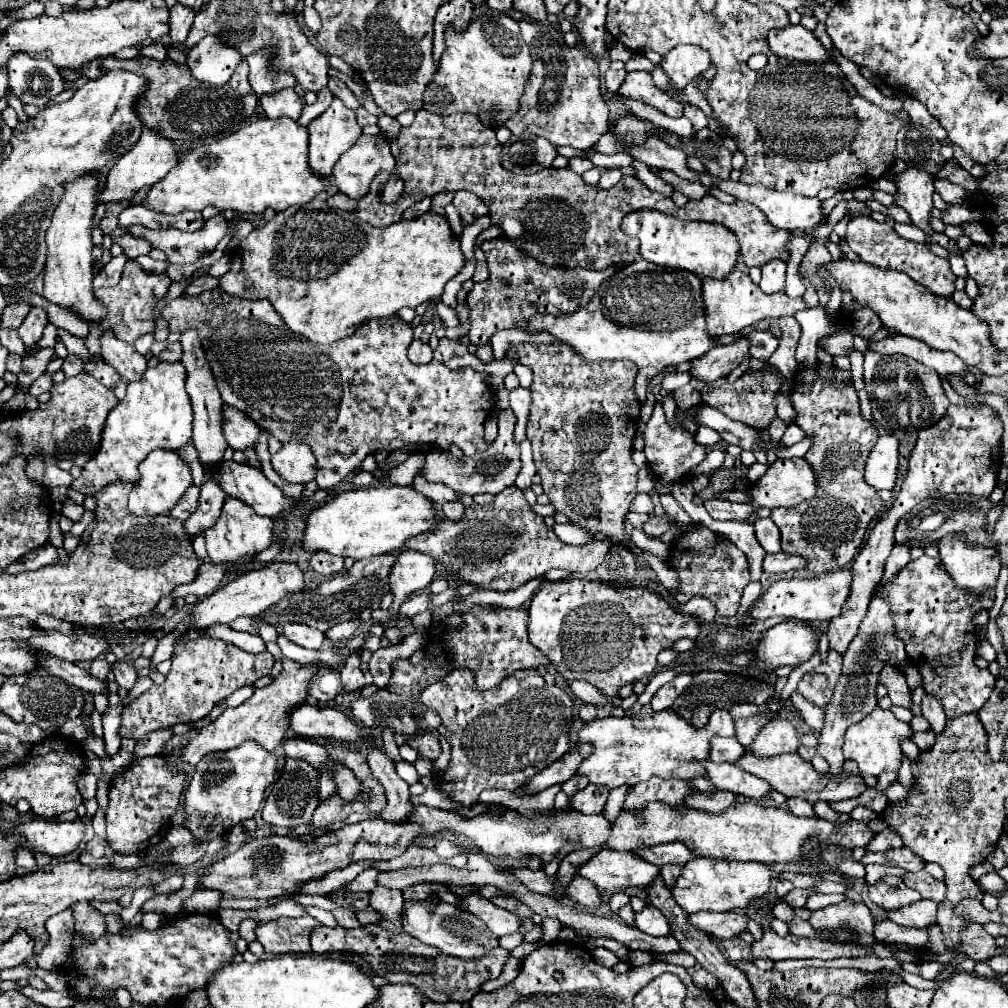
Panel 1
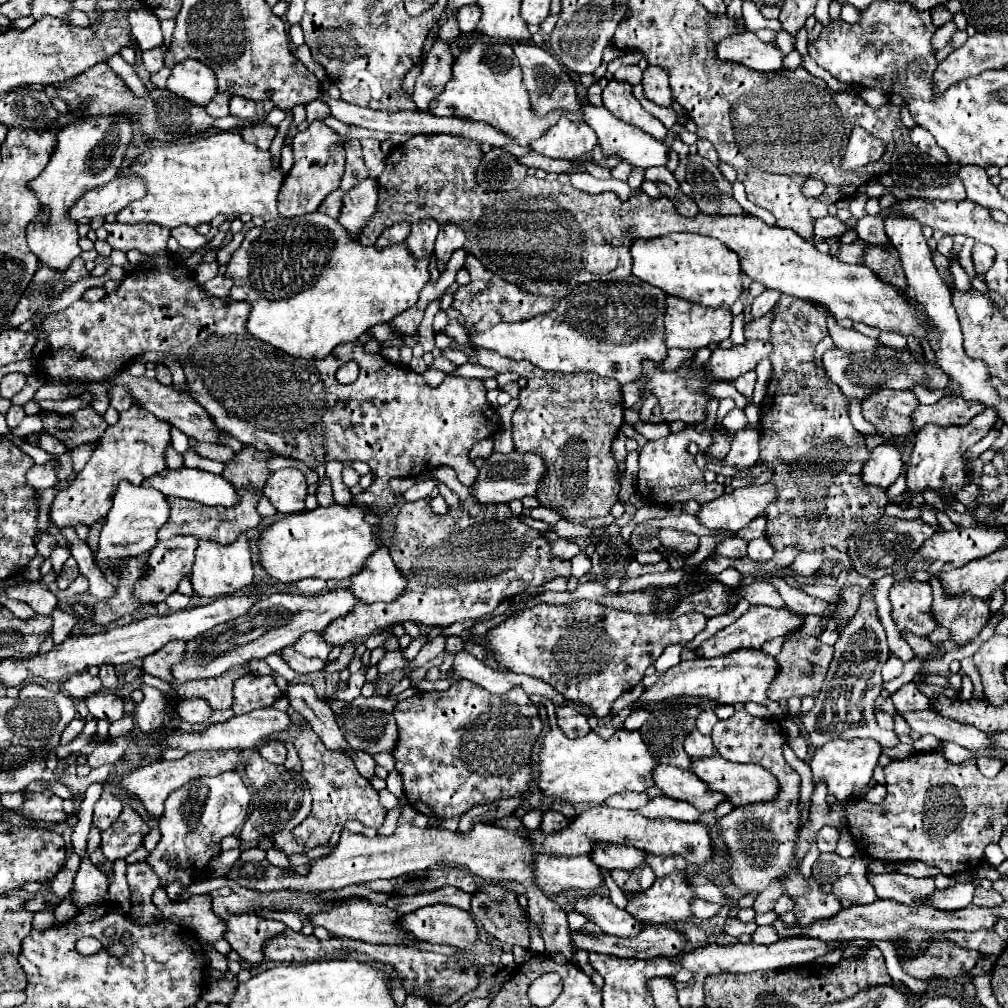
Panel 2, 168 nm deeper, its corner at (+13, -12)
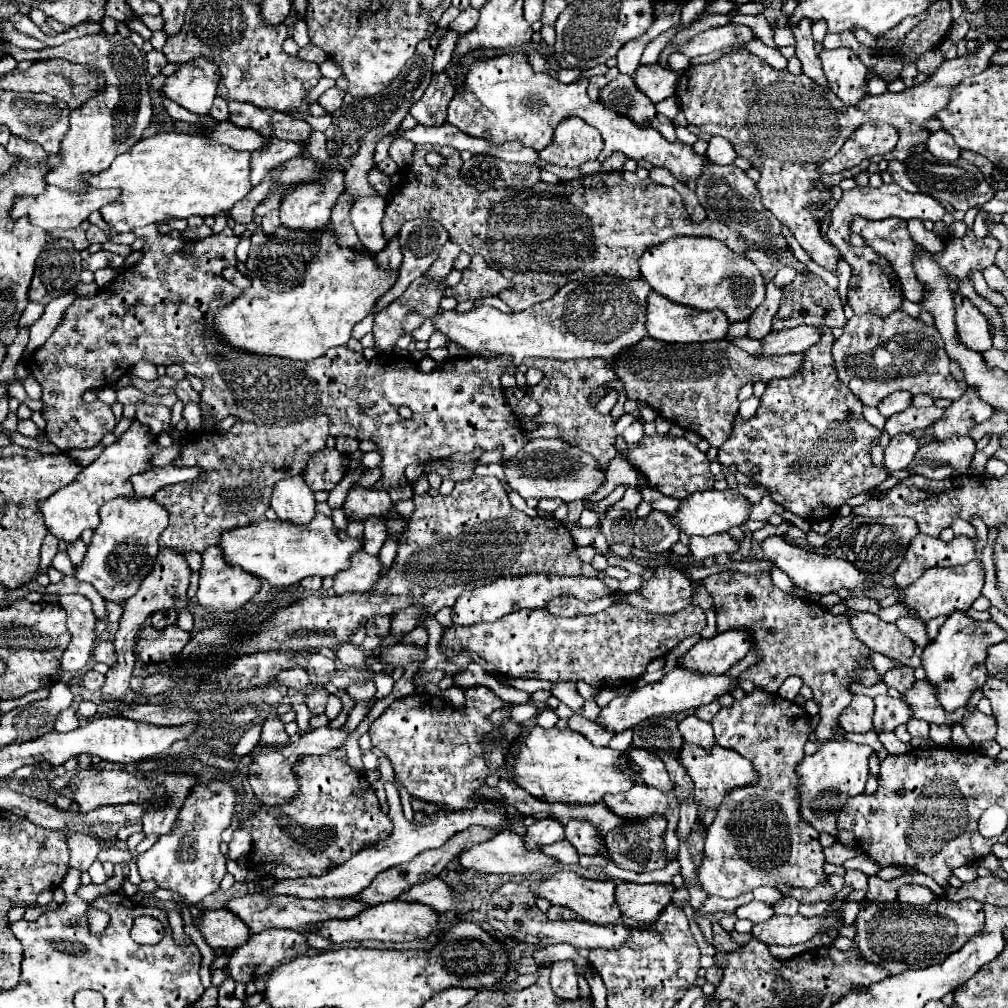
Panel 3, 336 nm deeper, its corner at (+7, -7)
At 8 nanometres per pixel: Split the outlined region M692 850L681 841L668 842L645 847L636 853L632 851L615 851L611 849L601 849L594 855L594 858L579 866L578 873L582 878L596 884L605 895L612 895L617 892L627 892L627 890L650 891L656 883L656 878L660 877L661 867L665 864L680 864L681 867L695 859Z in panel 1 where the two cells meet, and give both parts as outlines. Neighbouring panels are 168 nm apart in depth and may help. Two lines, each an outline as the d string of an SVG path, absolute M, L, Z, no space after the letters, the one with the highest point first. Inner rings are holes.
M681 841L648 846L643 850L638 850L636 854L659 867L665 864L680 864L683 867L696 857L692 850Z
M601 849L594 858L579 866L582 878L596 884L605 895L627 890L650 891L660 877L661 867L632 851Z

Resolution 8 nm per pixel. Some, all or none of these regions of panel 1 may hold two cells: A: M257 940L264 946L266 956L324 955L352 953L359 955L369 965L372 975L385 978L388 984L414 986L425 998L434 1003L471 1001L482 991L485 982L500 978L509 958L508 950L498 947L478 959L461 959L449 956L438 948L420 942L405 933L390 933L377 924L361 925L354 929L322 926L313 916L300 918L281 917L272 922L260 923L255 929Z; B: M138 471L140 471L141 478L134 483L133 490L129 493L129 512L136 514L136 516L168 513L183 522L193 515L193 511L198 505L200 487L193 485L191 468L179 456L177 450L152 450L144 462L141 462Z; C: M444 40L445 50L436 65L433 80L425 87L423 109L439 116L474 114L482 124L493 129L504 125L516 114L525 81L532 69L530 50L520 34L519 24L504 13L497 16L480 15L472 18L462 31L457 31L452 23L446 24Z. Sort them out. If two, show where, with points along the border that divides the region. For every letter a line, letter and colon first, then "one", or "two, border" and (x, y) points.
A: two, border (321, 926), (319, 925), (309, 935), (309, 945), (312, 953)
B: two, border (192, 485), (180, 496), (168, 512)
C: one

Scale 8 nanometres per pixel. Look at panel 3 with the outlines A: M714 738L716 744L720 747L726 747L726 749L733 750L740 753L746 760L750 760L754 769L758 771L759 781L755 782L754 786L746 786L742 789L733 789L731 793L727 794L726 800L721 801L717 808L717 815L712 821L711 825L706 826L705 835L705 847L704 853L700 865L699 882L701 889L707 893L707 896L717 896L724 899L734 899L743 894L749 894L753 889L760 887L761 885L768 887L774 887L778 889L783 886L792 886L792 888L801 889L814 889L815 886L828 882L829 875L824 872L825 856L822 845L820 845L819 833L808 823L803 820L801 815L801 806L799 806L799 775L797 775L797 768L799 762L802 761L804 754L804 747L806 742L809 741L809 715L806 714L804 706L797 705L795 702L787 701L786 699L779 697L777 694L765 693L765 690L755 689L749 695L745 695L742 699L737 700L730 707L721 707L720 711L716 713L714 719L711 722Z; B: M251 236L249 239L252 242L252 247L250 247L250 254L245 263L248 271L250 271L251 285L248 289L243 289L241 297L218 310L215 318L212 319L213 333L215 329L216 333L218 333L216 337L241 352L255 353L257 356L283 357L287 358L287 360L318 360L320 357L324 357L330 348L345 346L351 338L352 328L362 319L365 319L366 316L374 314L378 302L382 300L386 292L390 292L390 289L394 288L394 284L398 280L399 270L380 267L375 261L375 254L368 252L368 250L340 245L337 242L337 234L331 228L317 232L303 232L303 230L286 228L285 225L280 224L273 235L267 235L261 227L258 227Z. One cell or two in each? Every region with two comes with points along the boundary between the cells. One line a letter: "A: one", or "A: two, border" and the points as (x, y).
A: one
B: one

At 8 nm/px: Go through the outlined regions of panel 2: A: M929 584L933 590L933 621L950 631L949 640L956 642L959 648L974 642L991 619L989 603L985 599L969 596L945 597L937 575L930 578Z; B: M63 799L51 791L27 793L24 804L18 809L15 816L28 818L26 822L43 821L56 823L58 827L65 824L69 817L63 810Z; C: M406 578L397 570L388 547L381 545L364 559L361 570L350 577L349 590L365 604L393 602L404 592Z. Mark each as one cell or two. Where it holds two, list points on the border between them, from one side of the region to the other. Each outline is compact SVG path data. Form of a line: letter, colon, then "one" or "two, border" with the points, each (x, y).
A: one
B: one
C: one

